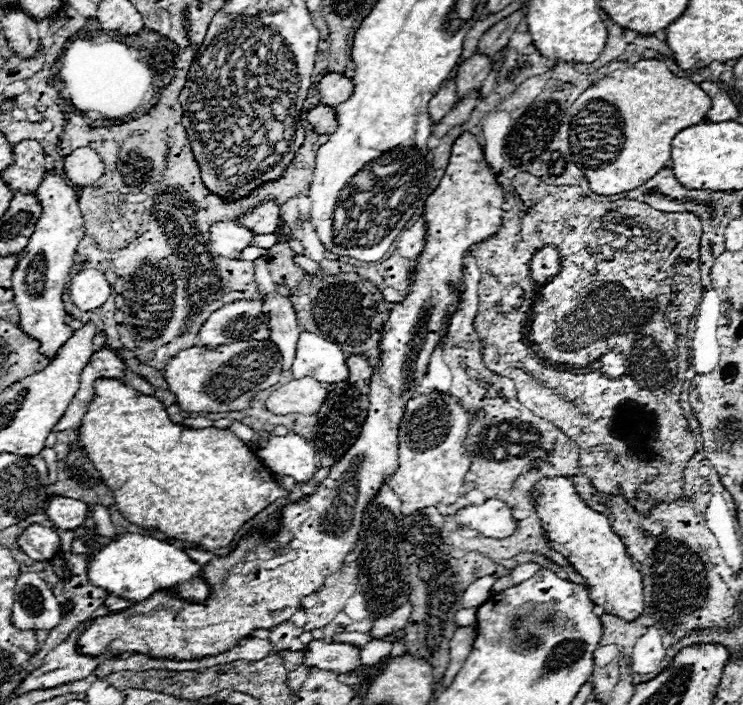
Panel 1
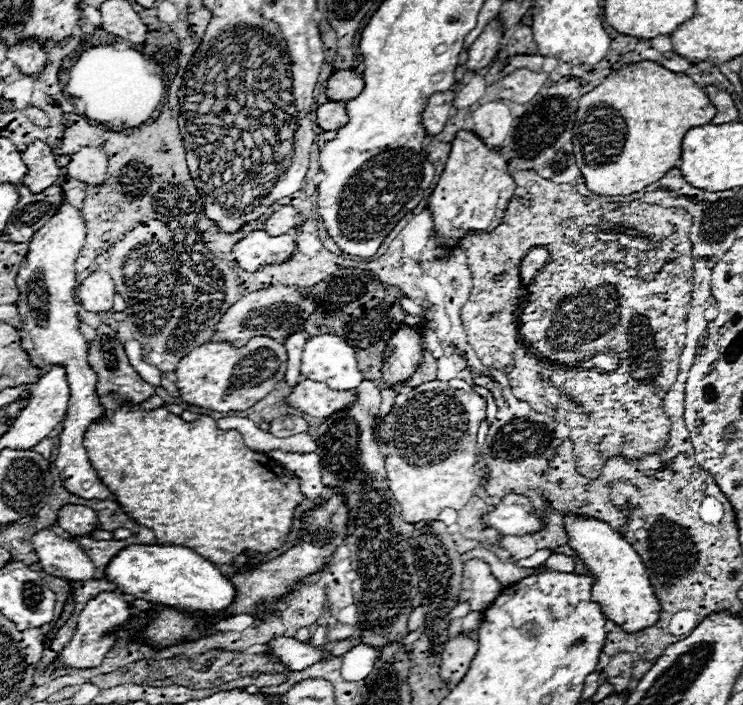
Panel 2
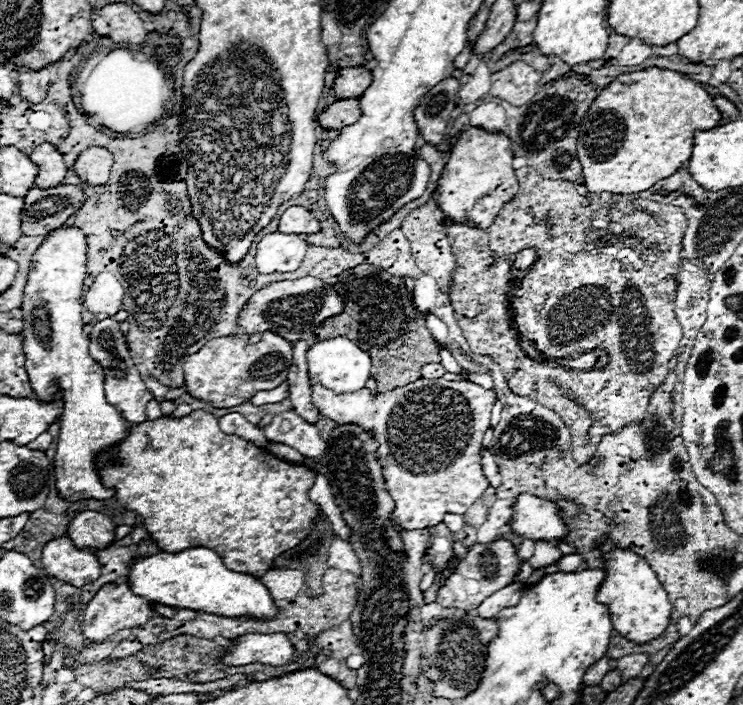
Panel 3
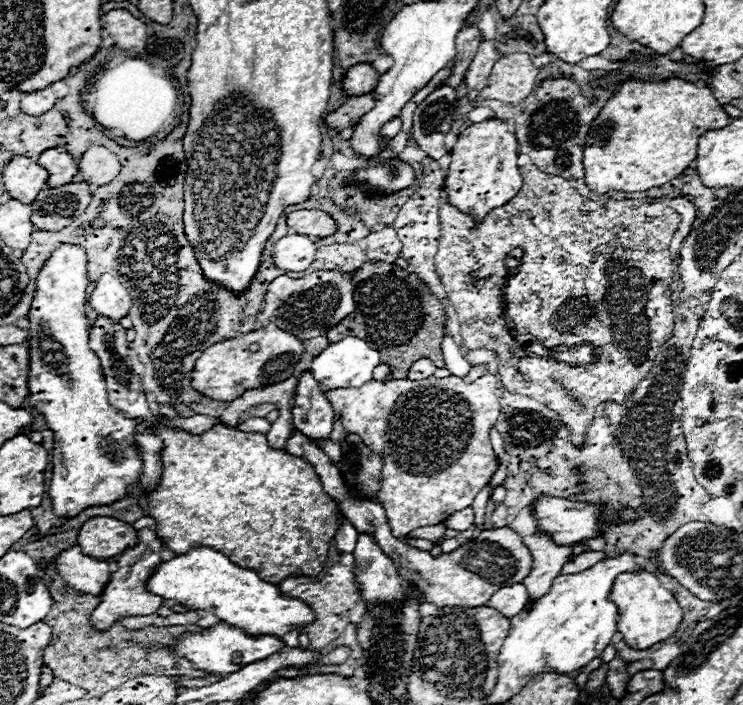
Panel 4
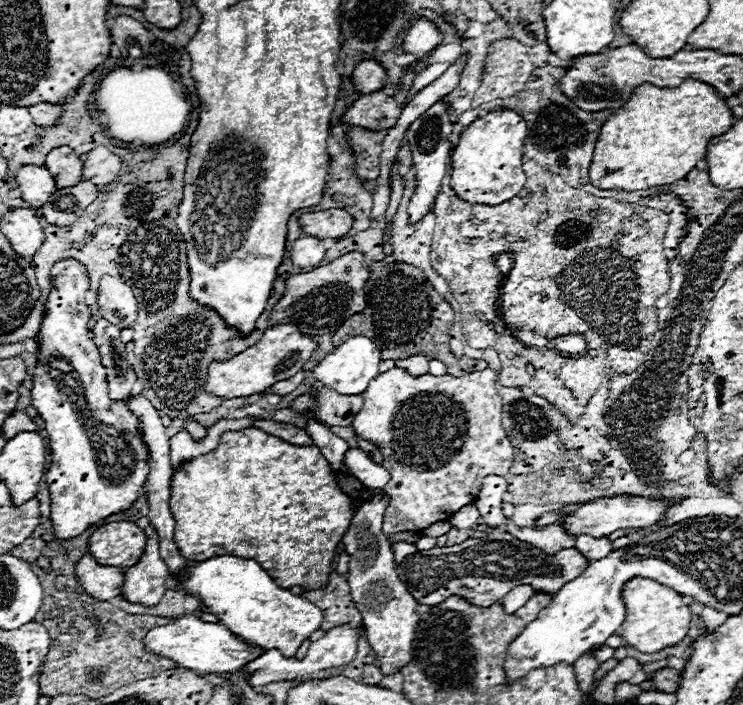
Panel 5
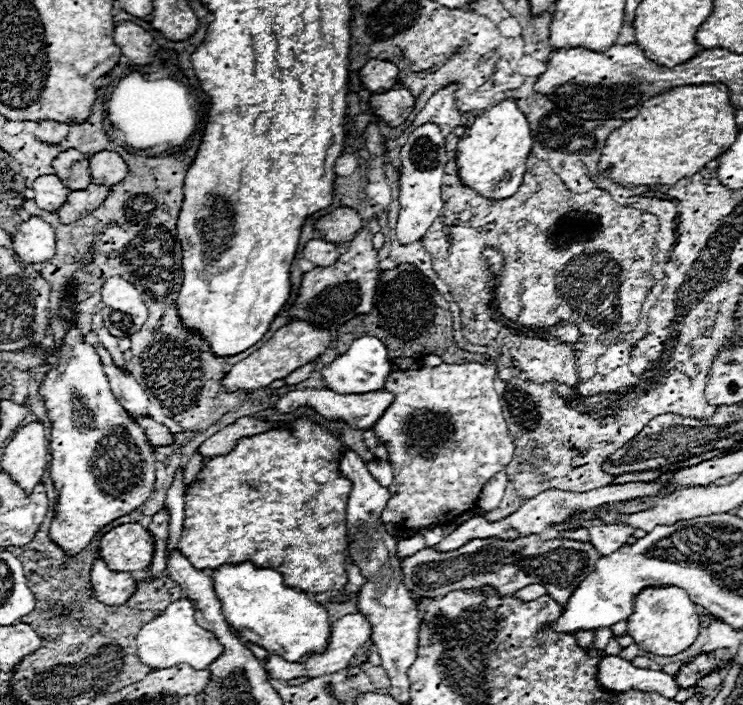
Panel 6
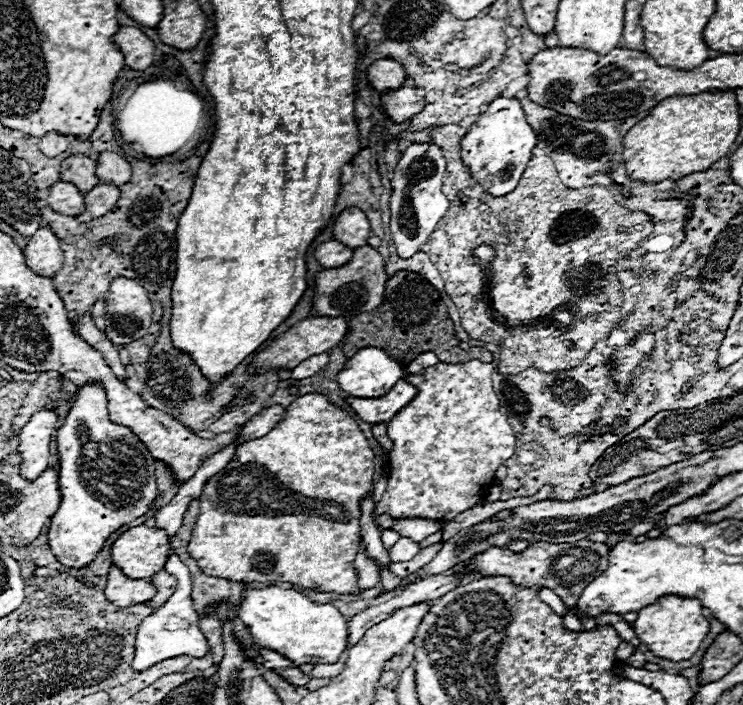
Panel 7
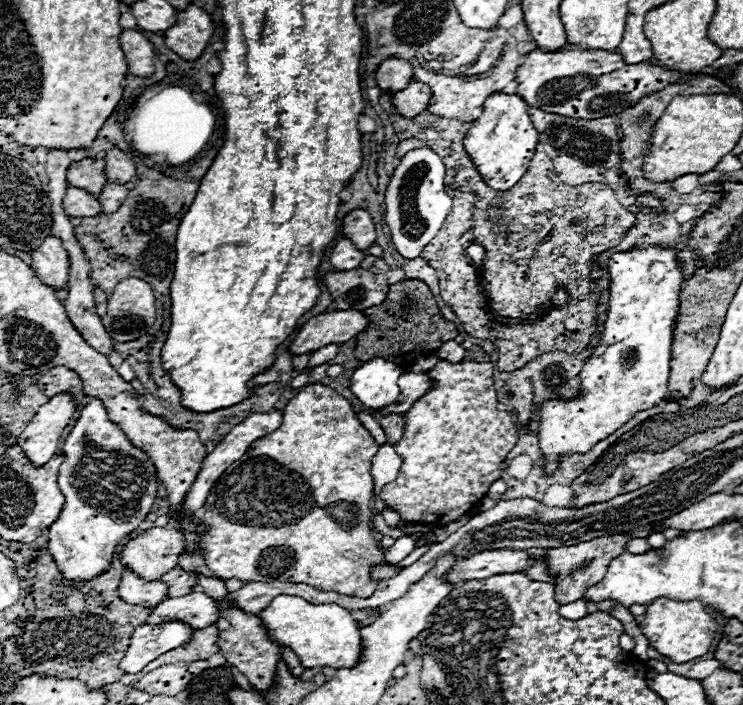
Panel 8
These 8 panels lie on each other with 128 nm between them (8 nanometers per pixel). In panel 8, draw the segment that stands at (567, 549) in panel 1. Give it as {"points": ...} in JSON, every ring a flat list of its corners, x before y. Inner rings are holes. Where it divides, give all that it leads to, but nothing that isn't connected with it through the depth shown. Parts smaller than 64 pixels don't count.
{"points":[[658,598,648,604,648,612,644,612,644,622,640,618,640,630,656,652,668,656,676,664,684,664,708,652,716,634,716,620,700,600,678,602,670,598]]}

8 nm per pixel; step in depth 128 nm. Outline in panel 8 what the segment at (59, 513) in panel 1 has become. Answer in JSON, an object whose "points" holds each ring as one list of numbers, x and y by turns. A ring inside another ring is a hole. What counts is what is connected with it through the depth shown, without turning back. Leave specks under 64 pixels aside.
{"points":[[148,528,142,534,134,536,130,542,124,544,124,550,120,552,120,560,122,564,132,570,138,578,150,582,150,580,158,580,160,576,164,576,168,570,172,570,178,564,178,556,184,550,184,540,182,540,182,532,174,530,174,528]]}

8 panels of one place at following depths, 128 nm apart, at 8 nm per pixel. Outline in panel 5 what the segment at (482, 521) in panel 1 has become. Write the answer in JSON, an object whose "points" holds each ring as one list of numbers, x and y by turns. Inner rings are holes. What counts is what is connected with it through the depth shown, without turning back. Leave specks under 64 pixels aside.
{"points":[[614,496,614,498,600,498,596,502,588,502,582,504,578,510,568,512,562,520,562,528,572,534,572,536,580,536,580,534,588,534,594,538,602,538,612,534,614,530,638,530,638,528,646,528,656,524,664,514,666,514,668,506,660,500,644,500,640,496]]}

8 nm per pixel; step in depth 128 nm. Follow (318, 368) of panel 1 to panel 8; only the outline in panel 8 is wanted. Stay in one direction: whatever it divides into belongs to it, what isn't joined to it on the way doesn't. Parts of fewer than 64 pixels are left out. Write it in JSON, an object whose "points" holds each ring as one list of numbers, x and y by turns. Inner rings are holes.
{"points":[[372,358,362,362,350,378,350,390,352,394,372,410,380,410,388,404,392,404,400,390,398,390,398,378,402,374,402,368,394,362]]}

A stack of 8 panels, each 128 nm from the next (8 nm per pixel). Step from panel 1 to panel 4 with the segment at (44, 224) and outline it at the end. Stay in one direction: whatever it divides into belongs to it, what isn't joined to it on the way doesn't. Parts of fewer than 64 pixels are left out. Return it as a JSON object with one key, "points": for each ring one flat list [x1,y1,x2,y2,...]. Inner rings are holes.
{"points":[[60,244,52,256,42,264,36,276,36,292,28,312,30,320,30,374,28,402,34,410,42,412,48,428,54,432,54,450,52,450,52,480,50,480,50,498,54,512,58,516,76,516,88,506,112,504,128,494,136,492,138,478,142,476,142,458,138,452,134,428,136,420,124,418,120,410,110,406,106,382,100,366,100,358,88,348,90,324,86,320,86,288,88,288,88,260,86,250,76,244]]}

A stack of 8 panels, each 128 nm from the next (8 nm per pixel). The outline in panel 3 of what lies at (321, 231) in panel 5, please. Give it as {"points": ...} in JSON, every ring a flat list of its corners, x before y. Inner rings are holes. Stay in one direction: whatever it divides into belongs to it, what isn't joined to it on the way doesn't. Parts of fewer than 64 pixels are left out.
{"points":[[290,206,278,224,280,232,298,232,298,234,314,234,320,232,320,224,314,214,302,206]]}

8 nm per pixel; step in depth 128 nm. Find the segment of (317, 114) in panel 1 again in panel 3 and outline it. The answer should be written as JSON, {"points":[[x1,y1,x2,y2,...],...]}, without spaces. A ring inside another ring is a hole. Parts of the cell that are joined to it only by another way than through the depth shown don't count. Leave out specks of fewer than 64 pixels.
{"points":[[358,98,350,100,336,100,328,108,324,108,318,114,318,124,326,130,340,130,344,126,354,124,360,118,360,108,358,108]]}

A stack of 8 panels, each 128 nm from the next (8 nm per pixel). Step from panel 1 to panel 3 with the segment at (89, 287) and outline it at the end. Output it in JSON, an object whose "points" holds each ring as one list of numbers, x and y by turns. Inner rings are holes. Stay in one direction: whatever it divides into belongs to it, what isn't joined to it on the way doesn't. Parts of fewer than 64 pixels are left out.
{"points":[[102,272,94,278,92,286,84,292,84,306,92,314,112,316,120,310,124,298,124,288,110,272]]}

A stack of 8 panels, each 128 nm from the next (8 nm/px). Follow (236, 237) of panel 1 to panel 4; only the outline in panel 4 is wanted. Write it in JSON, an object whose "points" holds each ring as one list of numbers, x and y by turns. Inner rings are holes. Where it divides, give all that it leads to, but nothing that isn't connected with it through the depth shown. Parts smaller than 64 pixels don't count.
{"points":[[288,234,274,242,272,260,278,268,286,272,302,272,306,270,316,254,316,244,308,236]]}

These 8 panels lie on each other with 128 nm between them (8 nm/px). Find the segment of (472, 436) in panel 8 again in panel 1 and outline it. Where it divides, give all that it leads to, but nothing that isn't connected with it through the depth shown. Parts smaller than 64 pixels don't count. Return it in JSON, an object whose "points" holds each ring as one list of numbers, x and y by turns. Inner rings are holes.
{"points":[[304,376,300,380,292,380,274,394,268,396,266,408,274,414,316,414,320,404,326,400,328,390,320,386,320,382],[440,392,416,394,408,402,404,428,400,430,400,466,388,478,388,486,402,500,402,508,400,508,402,514,414,514,416,510,422,510,426,506,436,506,438,502,446,506,456,502,464,486,464,474,470,470,470,456,466,456,466,450,462,446,466,440,466,428,468,428,466,412,458,406,456,400,452,400,446,394,440,394]]}

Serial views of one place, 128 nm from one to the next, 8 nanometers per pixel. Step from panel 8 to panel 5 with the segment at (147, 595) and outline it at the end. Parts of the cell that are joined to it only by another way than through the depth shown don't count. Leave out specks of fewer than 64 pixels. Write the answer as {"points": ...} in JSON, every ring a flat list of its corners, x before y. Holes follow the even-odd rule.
{"points":[[88,552,76,564,78,584,96,600,112,600,120,594,124,584,122,568,102,566]]}

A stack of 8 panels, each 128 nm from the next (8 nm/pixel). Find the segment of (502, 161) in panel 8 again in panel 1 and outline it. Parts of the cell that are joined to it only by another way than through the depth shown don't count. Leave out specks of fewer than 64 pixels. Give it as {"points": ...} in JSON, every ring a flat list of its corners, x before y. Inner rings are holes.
{"points":[[464,132,452,146,448,168,438,184,438,188,428,196,424,206,424,248,416,260,414,266,414,282,410,284,410,290,406,298,398,304,394,304,388,322,382,328,382,340,380,340,380,362,378,368,372,370,370,380,370,406,368,416,364,420,364,428,360,428,360,436,356,438,356,444,336,460,336,464,330,468,328,476,316,486,316,492,310,496,304,496,296,502,290,502,282,506,280,510,280,524,274,534,262,534,260,528,252,528,238,546,226,554,226,556,214,556,204,566,204,580,212,584,212,598,204,602,190,602,174,596,168,590,156,590,148,600,142,600,126,610,110,612,106,616,100,616,90,622,90,626,80,634,78,640,78,652,84,656,102,656,106,652,112,652,114,656,120,656,124,652,140,652,146,656,172,656,172,660,192,660,192,658,206,658,214,654,228,652,234,648,240,640,248,638,252,630,264,628,272,630,274,626,286,622,300,606,304,596,314,594,322,588,324,580,340,572,344,566,346,554,354,548,356,540,360,538,360,524,364,520,364,510,368,504,378,496,384,478,396,472,398,468,398,432,400,424,406,412,406,402,416,394,418,384,428,372,430,356,434,354,444,328,444,318,450,316,450,306,458,302,460,298,460,284,462,284,462,260,468,256,470,248,490,236,494,236,502,224,502,204,504,204,504,192,502,186,496,180,496,174,490,170,490,166,484,160,482,146,478,140]]}

